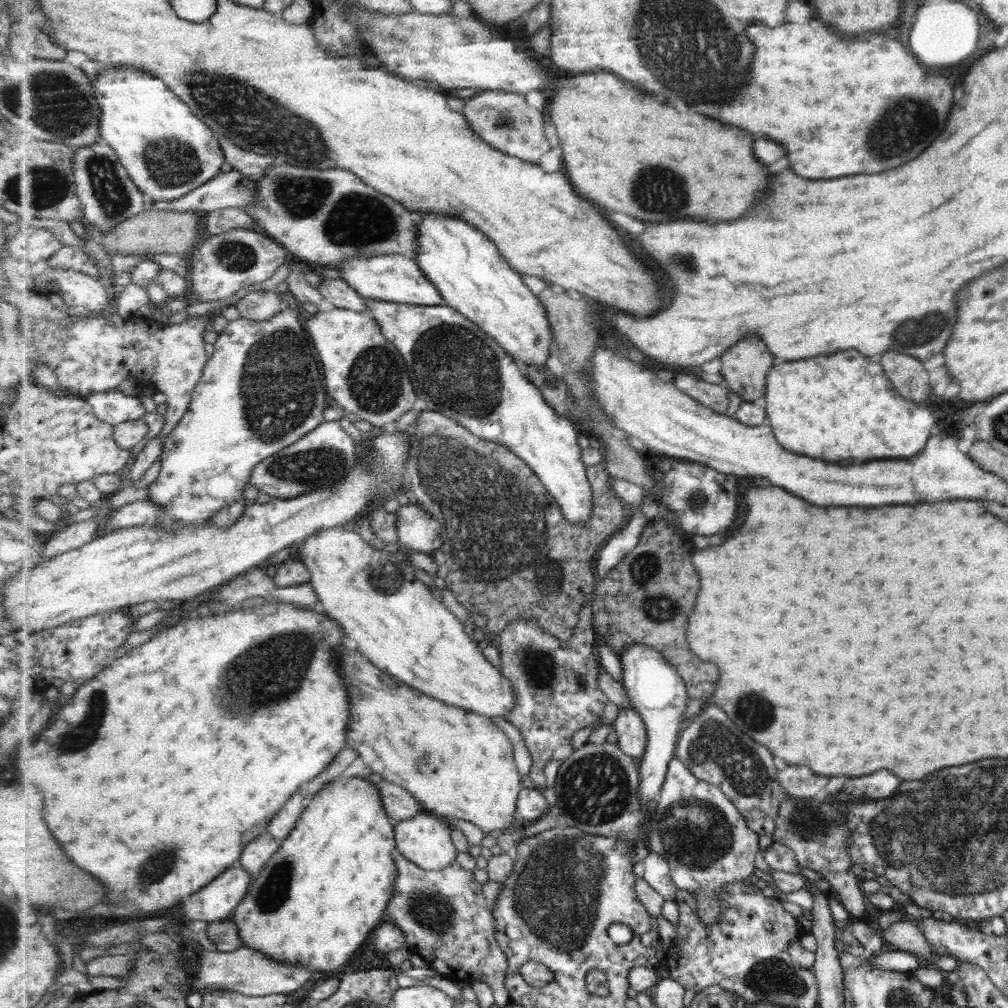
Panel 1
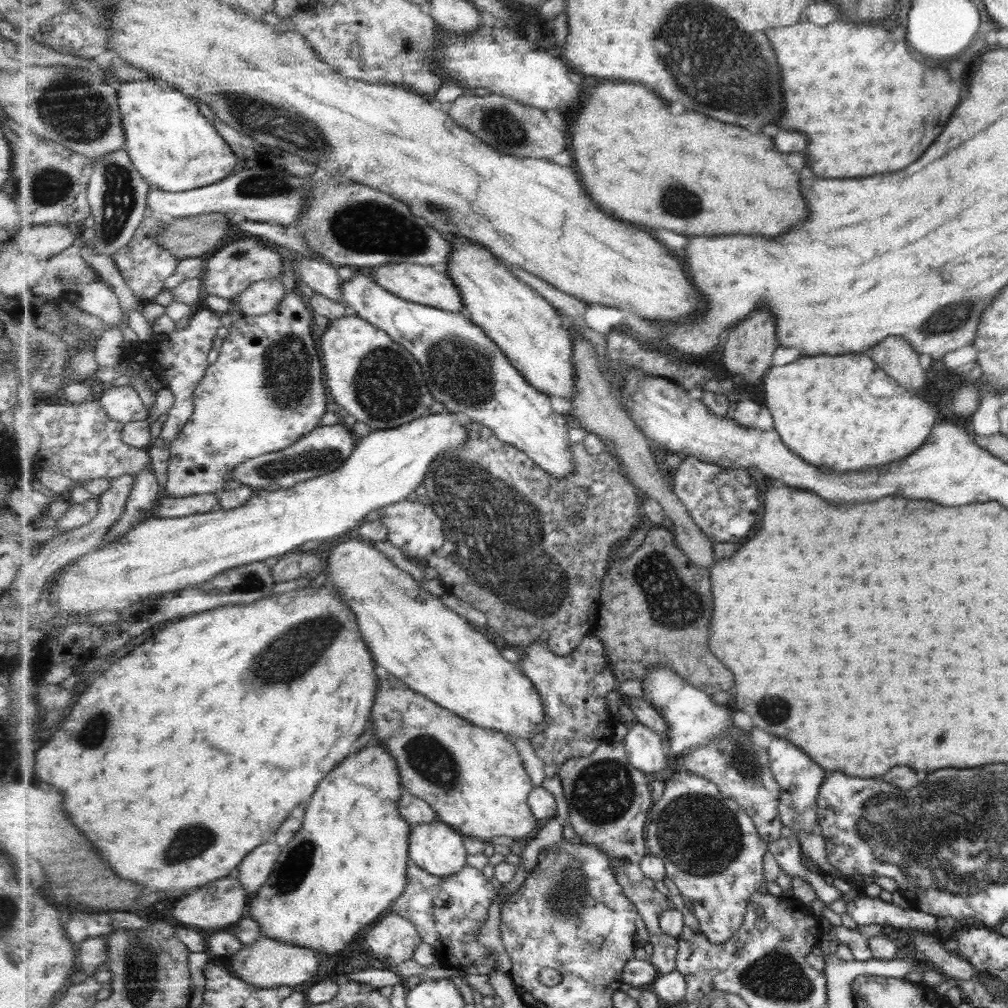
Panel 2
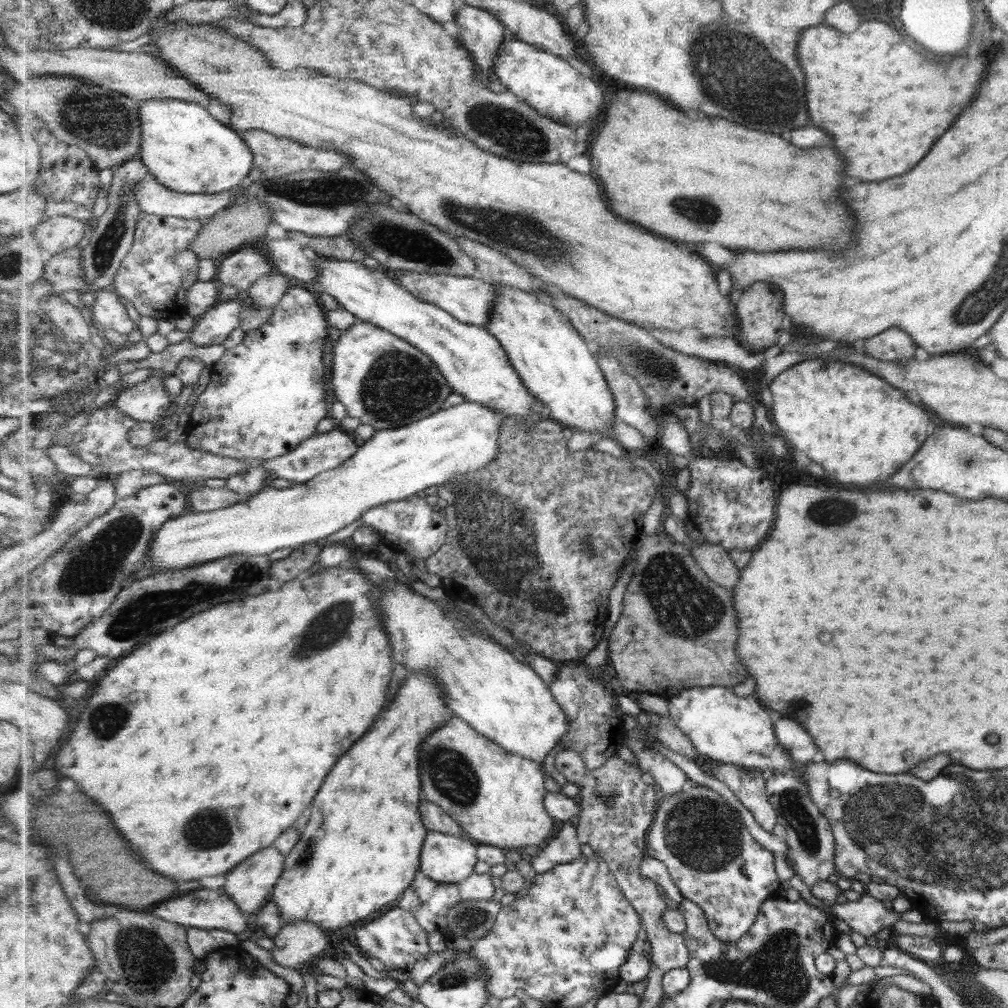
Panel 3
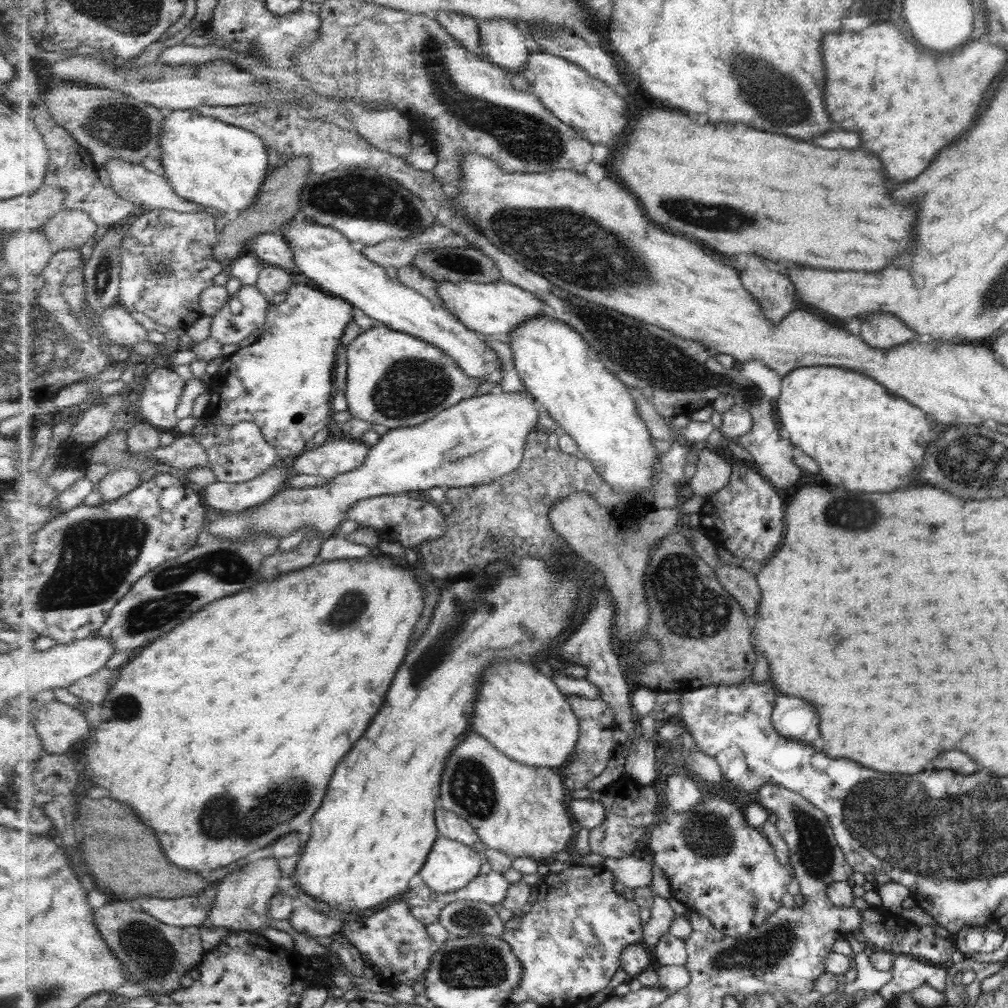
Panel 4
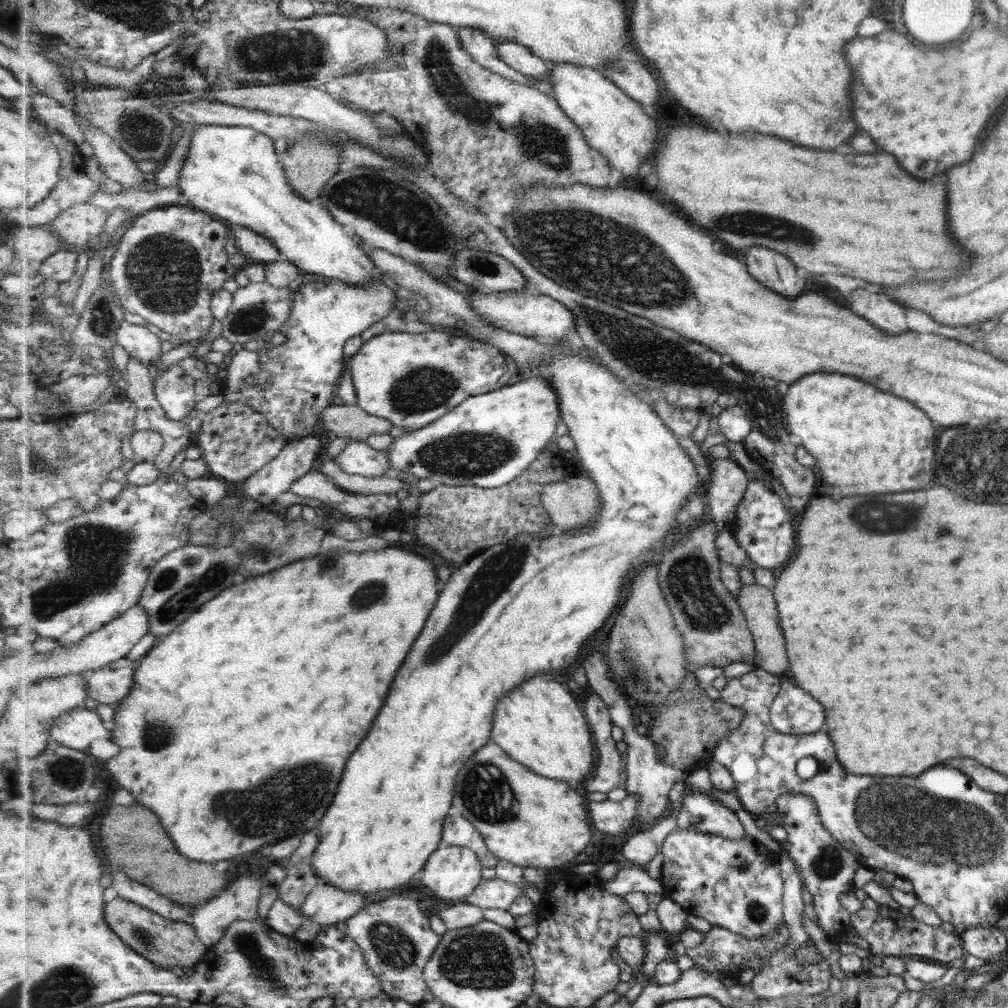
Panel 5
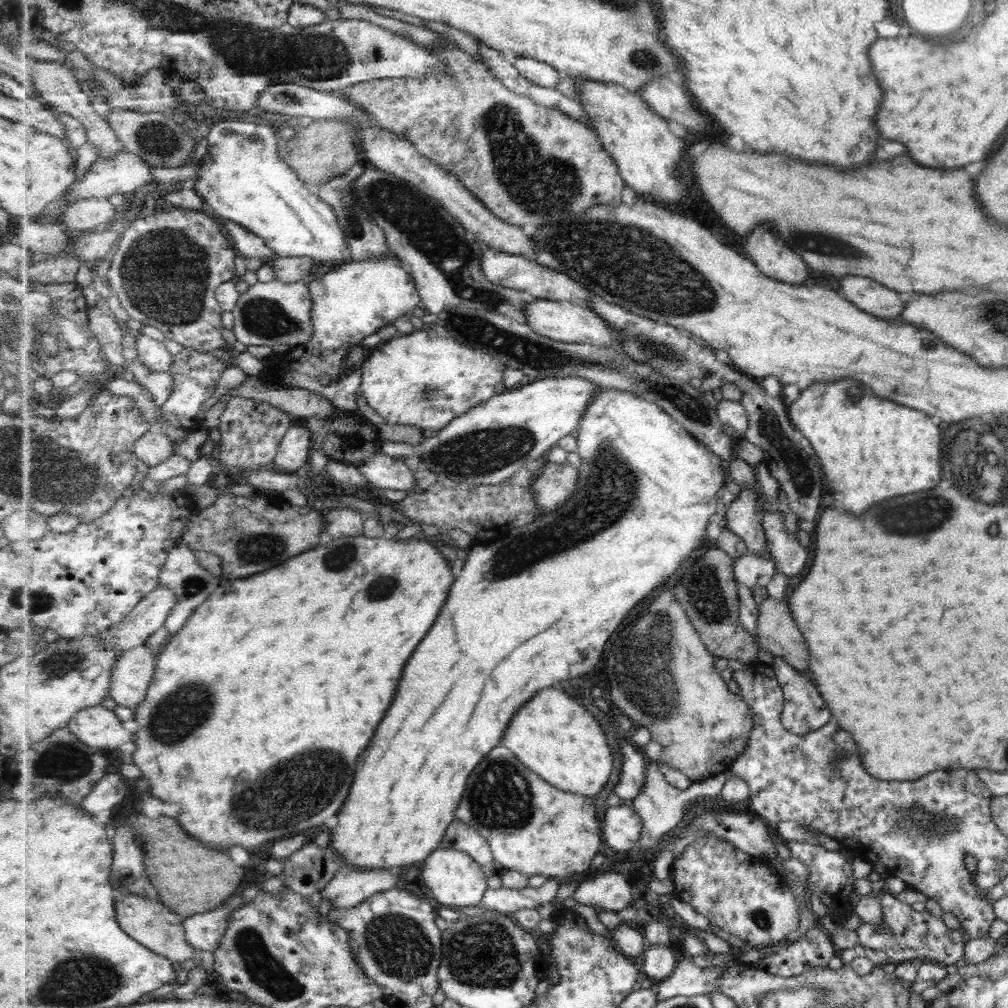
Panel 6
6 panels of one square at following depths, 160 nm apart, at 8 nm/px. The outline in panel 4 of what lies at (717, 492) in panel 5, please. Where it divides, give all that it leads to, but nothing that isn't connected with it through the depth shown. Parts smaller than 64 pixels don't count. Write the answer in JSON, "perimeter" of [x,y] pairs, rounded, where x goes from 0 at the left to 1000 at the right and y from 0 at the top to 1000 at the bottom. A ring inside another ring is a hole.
{"perimeter":[[[698,442],[692,445],[692,466],[685,477],[686,488],[691,492],[707,492],[725,478],[727,460],[709,449],[707,445]]]}

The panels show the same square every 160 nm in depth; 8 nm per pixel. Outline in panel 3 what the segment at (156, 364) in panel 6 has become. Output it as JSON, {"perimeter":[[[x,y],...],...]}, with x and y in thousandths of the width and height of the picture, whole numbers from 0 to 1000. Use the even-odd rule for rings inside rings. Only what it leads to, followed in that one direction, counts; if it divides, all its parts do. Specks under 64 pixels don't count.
{"perimeter":[[[112,287],[94,289],[94,299],[89,305],[93,319],[104,325],[110,325],[120,331],[130,331],[134,327],[134,319],[128,315],[126,306]]]}

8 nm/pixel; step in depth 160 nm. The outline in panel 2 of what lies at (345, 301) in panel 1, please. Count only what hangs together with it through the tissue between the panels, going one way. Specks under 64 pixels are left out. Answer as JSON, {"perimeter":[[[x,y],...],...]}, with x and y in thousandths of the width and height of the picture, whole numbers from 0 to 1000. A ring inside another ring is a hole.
{"perimeter":[[[297,251],[293,257],[293,274],[313,291],[319,292],[328,298],[338,300],[339,283],[341,280],[334,272],[334,264],[323,258]]]}

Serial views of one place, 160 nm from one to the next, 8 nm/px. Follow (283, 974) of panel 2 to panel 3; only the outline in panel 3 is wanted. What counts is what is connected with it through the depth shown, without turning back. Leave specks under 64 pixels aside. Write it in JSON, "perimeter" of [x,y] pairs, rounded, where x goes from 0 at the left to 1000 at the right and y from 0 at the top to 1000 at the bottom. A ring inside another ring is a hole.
{"perimeter":[[[298,913],[295,916],[285,916],[279,926],[271,932],[272,938],[267,943],[273,955],[280,959],[301,963],[301,961],[311,960],[313,954],[320,949],[319,945],[324,940],[324,927],[316,918],[310,913]]]}

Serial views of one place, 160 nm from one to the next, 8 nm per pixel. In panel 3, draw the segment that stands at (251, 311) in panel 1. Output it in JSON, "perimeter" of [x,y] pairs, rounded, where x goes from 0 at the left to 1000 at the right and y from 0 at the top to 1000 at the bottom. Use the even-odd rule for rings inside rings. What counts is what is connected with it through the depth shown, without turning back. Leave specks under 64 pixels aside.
{"perimeter":[[[272,268],[260,274],[246,287],[246,294],[253,305],[265,304],[265,306],[275,304],[277,299],[283,294],[288,285],[287,276],[281,271]]]}

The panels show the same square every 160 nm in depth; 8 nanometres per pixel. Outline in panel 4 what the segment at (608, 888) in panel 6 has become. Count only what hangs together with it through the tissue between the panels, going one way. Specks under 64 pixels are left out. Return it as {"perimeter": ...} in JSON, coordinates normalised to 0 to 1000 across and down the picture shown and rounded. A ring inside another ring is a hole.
{"perimeter":[[[626,848],[620,851],[599,850],[597,857],[610,867],[611,874],[626,882],[647,879],[649,858],[640,855],[634,849]]]}

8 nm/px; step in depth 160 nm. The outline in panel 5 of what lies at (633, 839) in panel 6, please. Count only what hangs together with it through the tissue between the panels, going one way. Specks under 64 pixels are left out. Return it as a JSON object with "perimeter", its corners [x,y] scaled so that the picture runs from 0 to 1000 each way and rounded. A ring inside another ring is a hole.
{"perimeter":[[[622,788],[614,796],[583,795],[583,804],[589,821],[592,824],[602,826],[607,831],[618,831],[628,827],[631,821],[631,810],[633,803],[633,792]]]}

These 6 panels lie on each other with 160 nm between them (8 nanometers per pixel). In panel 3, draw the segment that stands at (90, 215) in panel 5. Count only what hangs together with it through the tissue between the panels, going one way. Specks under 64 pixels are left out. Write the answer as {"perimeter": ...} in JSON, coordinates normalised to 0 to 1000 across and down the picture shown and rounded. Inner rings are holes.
{"perimeter":[[[63,212],[39,221],[33,232],[48,254],[53,254],[78,244],[86,224],[87,220]]]}

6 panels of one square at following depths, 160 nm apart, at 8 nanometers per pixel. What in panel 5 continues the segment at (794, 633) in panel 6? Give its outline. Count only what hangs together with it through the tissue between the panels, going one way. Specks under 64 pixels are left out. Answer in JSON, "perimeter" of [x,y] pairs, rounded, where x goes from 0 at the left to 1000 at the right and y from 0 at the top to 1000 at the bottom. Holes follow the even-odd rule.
{"perimeter":[[[749,578],[747,580],[737,579],[737,585],[732,589],[732,598],[740,608],[741,619],[748,630],[750,639],[750,652],[748,660],[761,664],[769,670],[776,671],[783,663],[783,653],[781,653],[781,641],[779,641],[779,631],[773,619],[773,607],[771,607],[771,597],[769,591],[763,583]]]}

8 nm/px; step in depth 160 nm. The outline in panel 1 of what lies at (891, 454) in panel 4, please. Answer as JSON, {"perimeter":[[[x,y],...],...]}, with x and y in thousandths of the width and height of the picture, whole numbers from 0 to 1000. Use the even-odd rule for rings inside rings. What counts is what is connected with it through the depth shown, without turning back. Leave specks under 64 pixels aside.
{"perimeter":[[[828,349],[822,353],[809,353],[805,357],[771,361],[764,367],[760,384],[757,402],[760,404],[768,432],[773,433],[772,438],[787,448],[801,450],[805,454],[816,454],[822,458],[830,458],[836,454],[906,454],[917,444],[918,438],[924,431],[922,427],[928,421],[928,415],[920,400],[918,404],[912,404],[910,400],[892,393],[869,356],[863,356],[852,349]]]}

